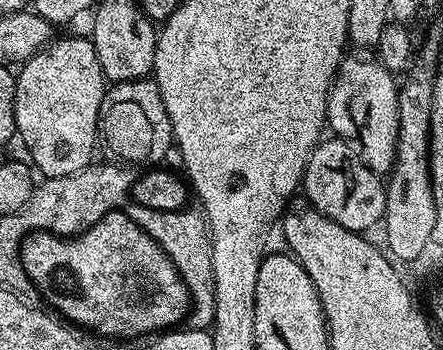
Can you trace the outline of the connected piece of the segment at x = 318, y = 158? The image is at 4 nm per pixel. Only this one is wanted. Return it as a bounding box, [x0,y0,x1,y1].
[301,136,386,232]

